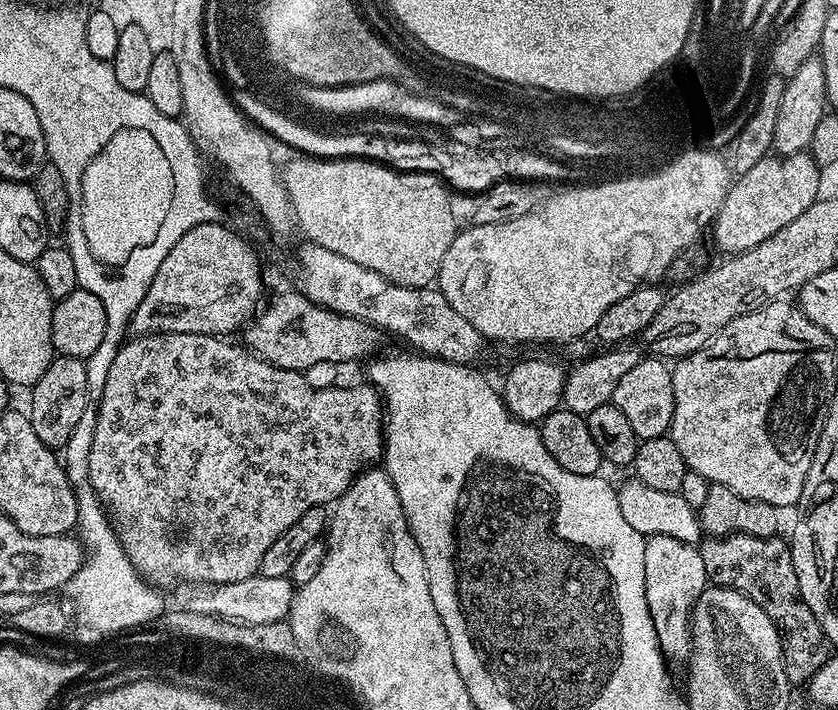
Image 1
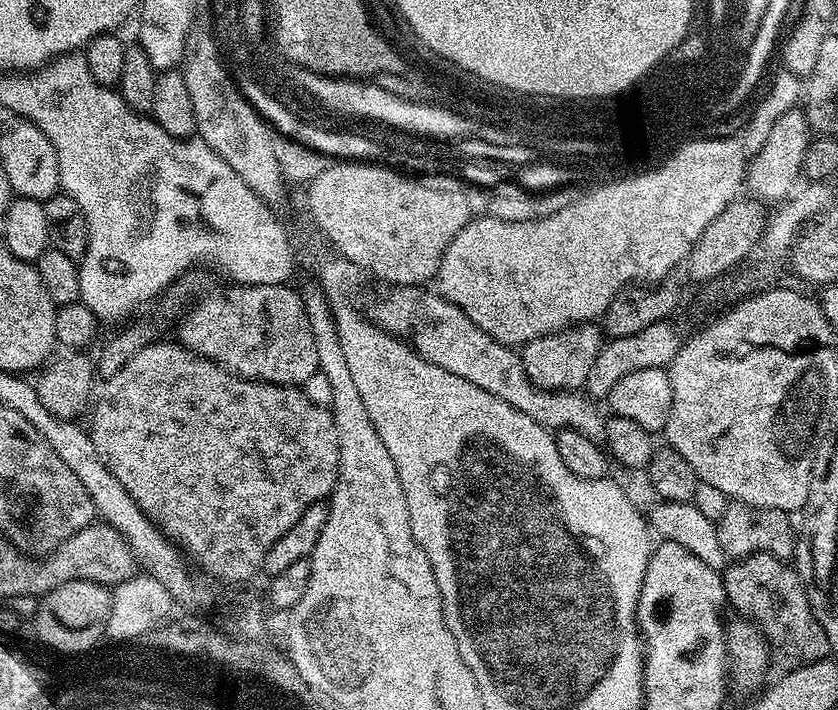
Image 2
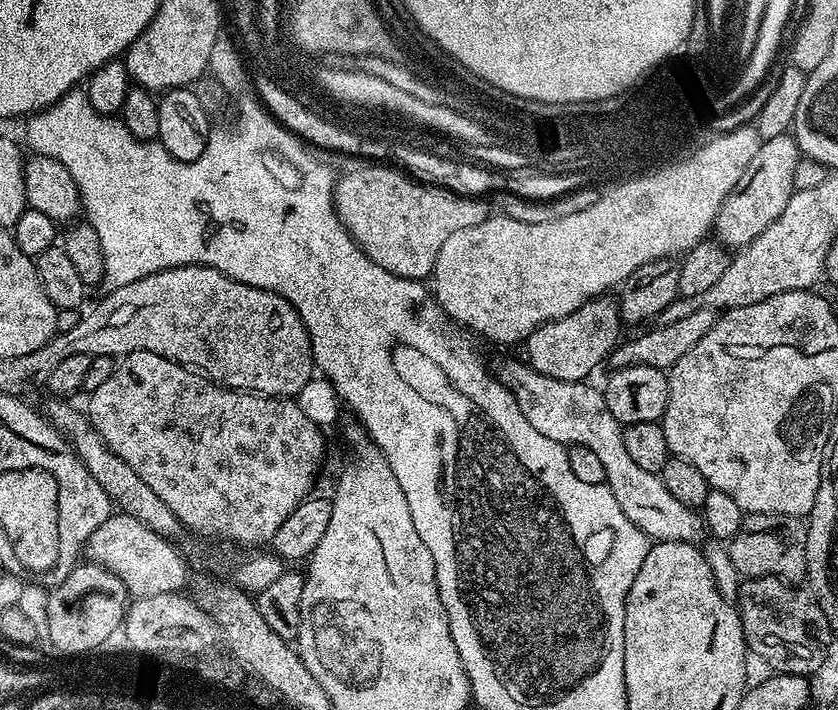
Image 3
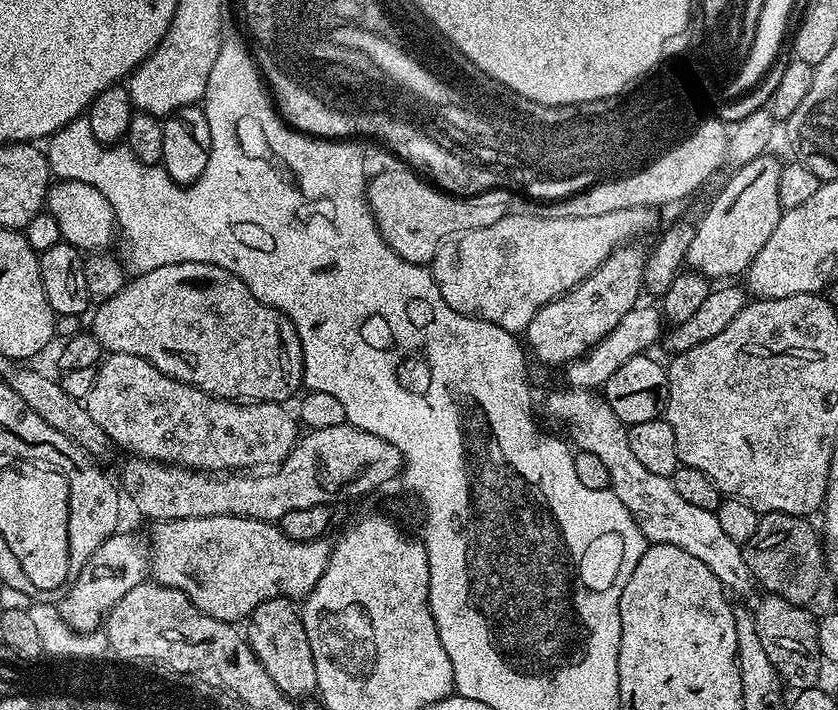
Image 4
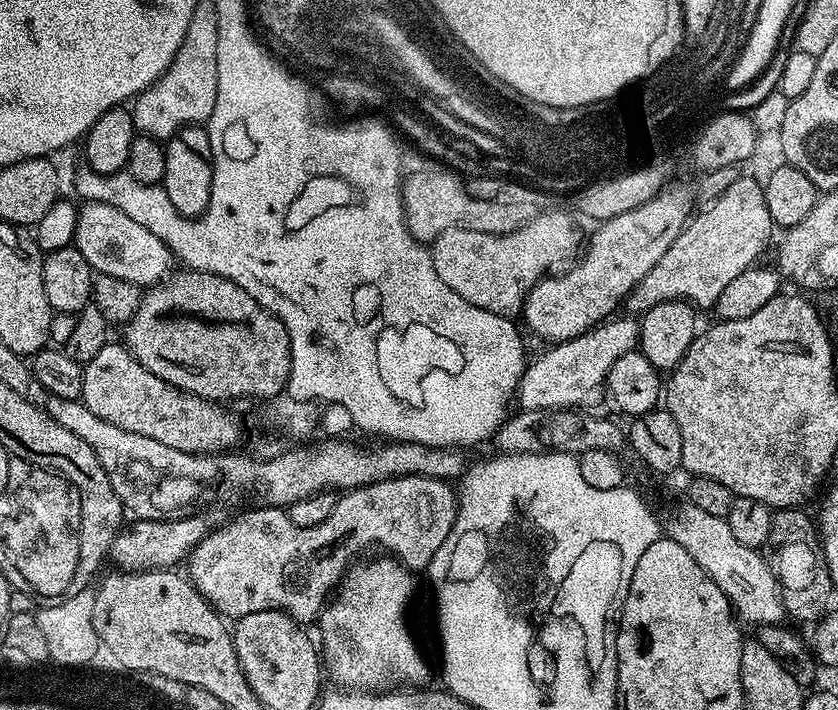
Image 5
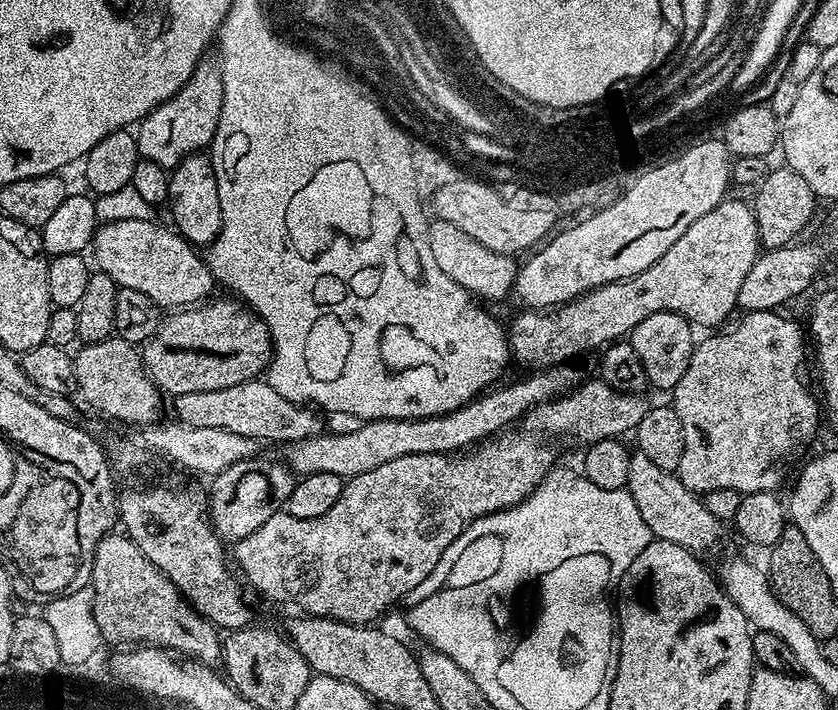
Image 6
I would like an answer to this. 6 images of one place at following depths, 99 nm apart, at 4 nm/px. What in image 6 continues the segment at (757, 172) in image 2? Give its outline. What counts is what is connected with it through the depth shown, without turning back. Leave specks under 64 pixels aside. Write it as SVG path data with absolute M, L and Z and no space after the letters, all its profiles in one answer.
M726 198L710 214L702 214L686 234L642 274L610 282L577 296L569 304L547 310L520 310L508 332L510 352L528 370L567 365L575 356L590 352L627 337L650 314L676 312L693 325L712 330L732 311L737 311L738 294L750 266L754 266L762 245L756 214L740 200Z

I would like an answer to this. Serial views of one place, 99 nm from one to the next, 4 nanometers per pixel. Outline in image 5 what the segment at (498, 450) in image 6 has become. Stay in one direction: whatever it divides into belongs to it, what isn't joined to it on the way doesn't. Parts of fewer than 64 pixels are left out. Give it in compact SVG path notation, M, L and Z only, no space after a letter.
M398 476L347 489L337 499L334 514L318 526L294 526L285 509L256 506L260 508L242 513L237 520L229 519L202 538L188 555L186 575L205 600L225 618L258 614L258 610L278 610L301 622L315 621L359 557L356 555L367 548L385 548L389 557L399 560L409 570L427 569L438 546L442 546L454 526L457 503L457 493L447 479Z

